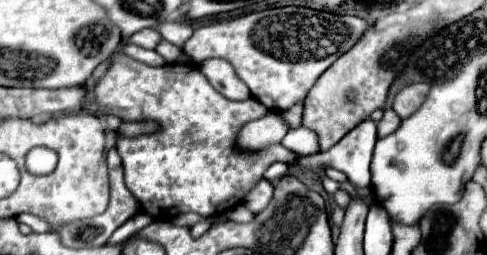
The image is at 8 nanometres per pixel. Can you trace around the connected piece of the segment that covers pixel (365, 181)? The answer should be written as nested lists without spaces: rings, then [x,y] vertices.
[[[365,120],[355,126],[343,140],[339,140],[331,150],[317,152],[311,156],[297,156],[295,166],[301,170],[325,170],[335,168],[347,174],[349,182],[355,186],[369,186],[369,162],[373,146],[377,142],[377,126],[373,120]]]

